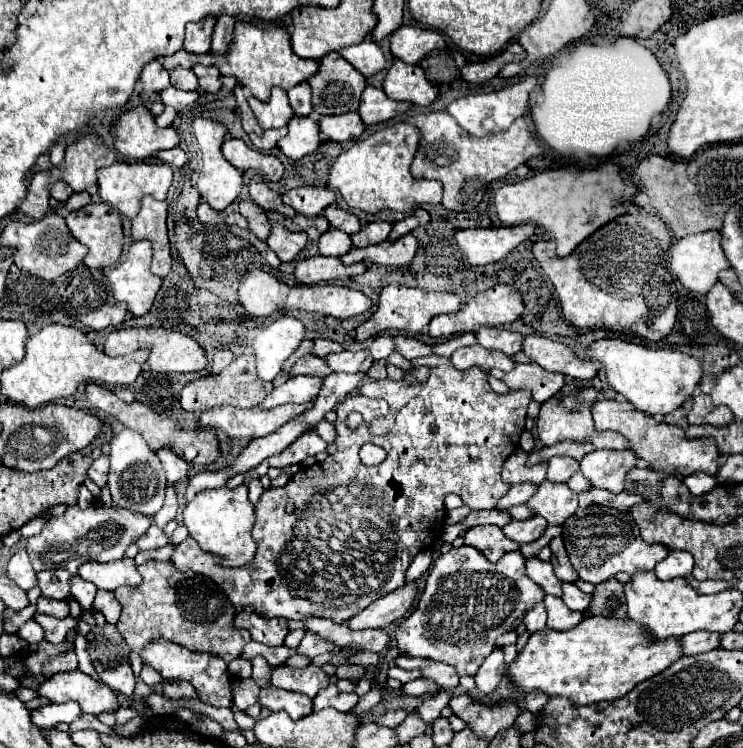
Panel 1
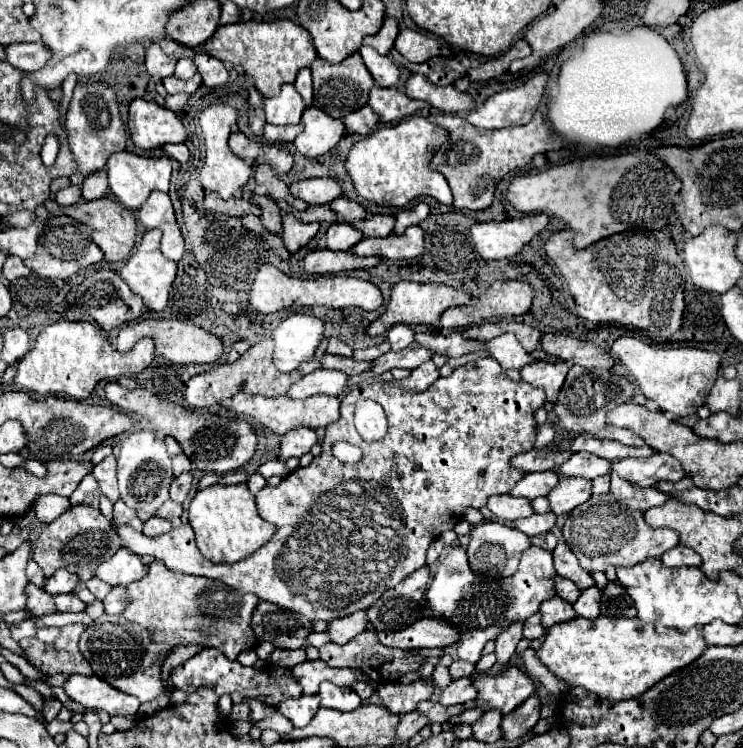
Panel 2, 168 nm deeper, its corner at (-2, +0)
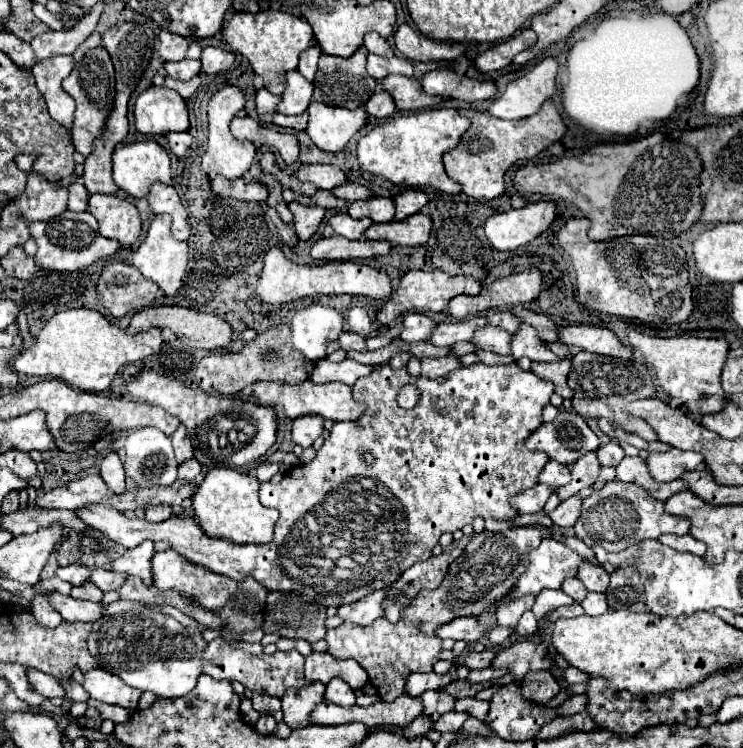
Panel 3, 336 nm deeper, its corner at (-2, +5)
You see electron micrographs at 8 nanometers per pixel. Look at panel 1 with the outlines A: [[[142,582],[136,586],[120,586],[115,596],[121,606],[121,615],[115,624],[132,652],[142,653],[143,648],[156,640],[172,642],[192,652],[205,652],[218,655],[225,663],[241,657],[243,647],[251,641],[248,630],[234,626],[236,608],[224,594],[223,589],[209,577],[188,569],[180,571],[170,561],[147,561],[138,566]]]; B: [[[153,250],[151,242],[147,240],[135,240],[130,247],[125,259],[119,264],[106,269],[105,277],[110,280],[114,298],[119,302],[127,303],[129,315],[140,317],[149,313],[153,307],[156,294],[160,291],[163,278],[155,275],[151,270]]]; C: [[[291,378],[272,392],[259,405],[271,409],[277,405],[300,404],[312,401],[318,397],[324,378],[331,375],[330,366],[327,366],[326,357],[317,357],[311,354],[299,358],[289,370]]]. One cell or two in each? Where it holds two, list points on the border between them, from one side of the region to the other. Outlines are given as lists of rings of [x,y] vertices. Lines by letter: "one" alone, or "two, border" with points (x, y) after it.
A: one
B: one
C: two, border (291, 376), (295, 374), (313, 374), (323, 378)

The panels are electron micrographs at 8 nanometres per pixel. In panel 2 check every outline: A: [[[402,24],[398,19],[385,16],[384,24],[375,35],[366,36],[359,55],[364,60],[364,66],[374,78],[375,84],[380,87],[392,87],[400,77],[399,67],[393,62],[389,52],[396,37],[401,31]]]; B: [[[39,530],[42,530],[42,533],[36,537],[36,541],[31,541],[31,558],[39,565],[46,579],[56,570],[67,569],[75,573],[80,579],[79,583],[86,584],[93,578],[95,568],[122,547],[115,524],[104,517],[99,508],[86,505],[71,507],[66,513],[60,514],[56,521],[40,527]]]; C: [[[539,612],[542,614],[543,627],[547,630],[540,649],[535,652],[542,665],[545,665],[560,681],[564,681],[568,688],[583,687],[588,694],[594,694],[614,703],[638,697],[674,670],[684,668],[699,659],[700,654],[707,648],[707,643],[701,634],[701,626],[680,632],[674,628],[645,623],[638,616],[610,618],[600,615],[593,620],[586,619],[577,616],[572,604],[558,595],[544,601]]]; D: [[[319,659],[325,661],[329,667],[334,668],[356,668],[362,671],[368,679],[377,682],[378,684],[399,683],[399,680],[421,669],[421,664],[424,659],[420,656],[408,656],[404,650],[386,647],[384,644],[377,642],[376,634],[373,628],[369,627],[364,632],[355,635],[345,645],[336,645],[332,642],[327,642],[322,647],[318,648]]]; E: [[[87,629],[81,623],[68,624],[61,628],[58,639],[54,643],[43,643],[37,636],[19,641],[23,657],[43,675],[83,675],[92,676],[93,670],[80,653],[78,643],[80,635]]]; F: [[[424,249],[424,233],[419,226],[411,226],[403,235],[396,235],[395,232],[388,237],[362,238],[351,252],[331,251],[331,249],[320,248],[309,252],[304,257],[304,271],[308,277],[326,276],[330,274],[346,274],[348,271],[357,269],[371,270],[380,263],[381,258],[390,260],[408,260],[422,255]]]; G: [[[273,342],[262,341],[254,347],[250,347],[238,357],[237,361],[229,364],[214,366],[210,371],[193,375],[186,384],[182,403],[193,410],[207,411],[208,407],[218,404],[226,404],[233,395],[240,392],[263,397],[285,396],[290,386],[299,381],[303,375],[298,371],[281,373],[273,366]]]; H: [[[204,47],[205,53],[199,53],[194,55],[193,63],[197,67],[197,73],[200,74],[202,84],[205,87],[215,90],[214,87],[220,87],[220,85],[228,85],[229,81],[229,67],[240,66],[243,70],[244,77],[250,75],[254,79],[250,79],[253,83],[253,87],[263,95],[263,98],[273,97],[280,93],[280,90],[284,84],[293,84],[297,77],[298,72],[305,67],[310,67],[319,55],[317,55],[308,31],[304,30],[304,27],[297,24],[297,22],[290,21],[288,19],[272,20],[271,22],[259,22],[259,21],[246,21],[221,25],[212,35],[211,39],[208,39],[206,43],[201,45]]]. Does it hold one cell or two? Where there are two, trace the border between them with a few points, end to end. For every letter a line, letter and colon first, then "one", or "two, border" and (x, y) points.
A: two, border (363, 46), (371, 46), (379, 54), (389, 55)
B: one
C: two, border (576, 617), (565, 622), (557, 622), (547, 630)
D: one
E: one
F: two, border (351, 251), (358, 256), (377, 255), (380, 258)
G: one
H: two, border (206, 54), (221, 60), (228, 67)

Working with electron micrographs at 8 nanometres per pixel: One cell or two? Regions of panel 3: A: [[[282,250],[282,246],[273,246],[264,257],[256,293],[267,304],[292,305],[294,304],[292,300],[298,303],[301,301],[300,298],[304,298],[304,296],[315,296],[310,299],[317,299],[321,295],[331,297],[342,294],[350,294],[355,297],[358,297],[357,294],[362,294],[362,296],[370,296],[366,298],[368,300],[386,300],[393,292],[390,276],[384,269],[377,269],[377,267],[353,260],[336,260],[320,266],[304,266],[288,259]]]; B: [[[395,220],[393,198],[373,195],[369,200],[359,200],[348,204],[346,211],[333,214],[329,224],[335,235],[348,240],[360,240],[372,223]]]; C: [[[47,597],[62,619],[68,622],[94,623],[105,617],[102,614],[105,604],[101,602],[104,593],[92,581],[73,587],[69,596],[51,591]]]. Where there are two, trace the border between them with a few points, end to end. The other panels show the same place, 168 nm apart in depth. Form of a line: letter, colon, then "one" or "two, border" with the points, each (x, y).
A: one
B: two, border (345, 212), (356, 218), (366, 216), (373, 222)
C: two, border (69, 596), (85, 599), (100, 602)

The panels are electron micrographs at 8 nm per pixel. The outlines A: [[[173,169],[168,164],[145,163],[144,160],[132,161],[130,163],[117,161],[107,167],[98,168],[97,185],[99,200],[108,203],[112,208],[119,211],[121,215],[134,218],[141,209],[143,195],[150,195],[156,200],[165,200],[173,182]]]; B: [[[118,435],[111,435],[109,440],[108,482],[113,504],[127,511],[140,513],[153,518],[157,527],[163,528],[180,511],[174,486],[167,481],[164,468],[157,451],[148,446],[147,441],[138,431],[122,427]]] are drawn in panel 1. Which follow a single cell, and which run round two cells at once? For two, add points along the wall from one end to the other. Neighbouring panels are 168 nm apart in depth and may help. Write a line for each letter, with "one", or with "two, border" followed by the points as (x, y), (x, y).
A: one
B: two, border (168, 483), (165, 488), (162, 505), (153, 517)

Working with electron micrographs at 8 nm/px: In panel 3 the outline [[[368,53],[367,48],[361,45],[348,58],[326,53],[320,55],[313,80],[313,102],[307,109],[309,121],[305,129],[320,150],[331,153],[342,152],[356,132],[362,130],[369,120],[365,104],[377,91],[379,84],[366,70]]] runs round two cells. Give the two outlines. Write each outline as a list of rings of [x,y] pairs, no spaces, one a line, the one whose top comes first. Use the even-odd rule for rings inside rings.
[[[363,45],[348,58],[322,53],[313,80],[313,101],[348,110],[365,107],[370,97],[379,88],[377,80],[369,76],[366,70],[368,53],[367,48]]]
[[[311,102],[305,129],[312,142],[325,152],[342,152],[356,132],[366,126],[369,115],[365,107],[348,110]]]

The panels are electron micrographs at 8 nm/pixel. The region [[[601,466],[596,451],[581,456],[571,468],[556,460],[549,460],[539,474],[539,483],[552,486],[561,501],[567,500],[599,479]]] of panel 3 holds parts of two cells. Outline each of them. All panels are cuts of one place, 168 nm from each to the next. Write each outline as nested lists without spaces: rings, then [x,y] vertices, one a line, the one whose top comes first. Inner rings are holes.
[[[596,451],[588,452],[576,460],[576,463],[571,467],[571,480],[565,486],[555,489],[556,494],[561,501],[578,495],[580,490],[596,483],[600,470],[601,466]]]
[[[549,460],[539,474],[539,483],[558,489],[571,480],[571,468],[556,460]]]

